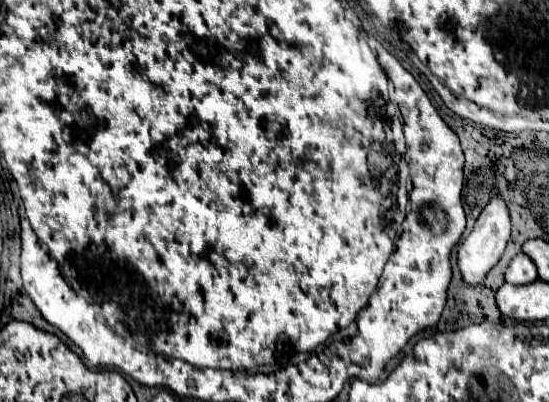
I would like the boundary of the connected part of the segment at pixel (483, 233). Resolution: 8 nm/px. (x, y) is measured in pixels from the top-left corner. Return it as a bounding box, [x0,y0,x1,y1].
[457,195,511,285]

